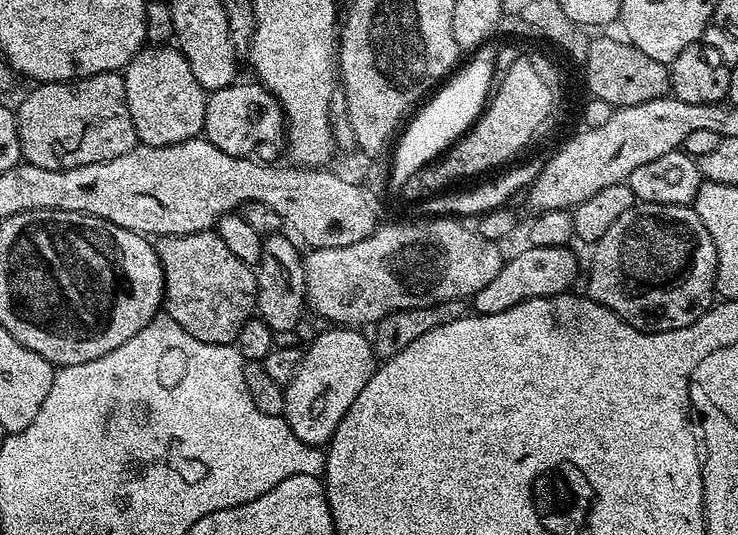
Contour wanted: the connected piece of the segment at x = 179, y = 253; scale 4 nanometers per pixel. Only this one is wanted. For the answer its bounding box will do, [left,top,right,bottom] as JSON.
[154,231,256,344]

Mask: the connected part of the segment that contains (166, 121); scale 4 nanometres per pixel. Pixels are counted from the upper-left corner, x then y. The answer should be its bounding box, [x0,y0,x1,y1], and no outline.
[122,46,206,148]

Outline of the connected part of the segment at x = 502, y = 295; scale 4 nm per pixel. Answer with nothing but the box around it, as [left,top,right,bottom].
[474,246,576,315]

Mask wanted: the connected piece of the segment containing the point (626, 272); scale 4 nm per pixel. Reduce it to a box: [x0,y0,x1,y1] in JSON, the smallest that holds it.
[587,203,716,332]

